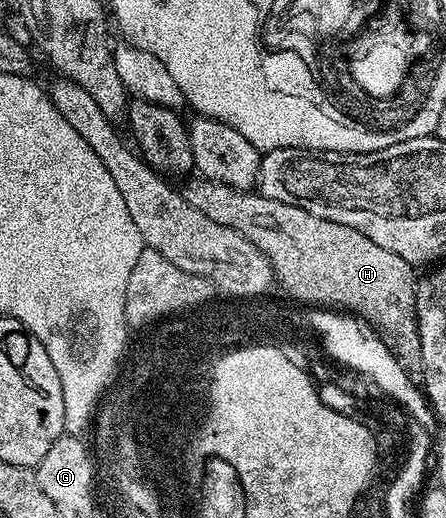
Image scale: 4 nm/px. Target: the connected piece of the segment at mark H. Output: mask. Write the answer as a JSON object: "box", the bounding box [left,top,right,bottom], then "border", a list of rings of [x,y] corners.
{"box":[182,176,423,383],"border":[[[192,176],[188,180],[182,186],[186,204],[198,208],[202,216],[210,216],[210,220],[218,220],[218,224],[226,224],[226,228],[246,236],[250,244],[267,256],[268,263],[280,272],[294,294],[314,302],[336,302],[345,315],[367,323],[384,341],[394,360],[398,360],[406,376],[414,383],[423,383],[420,318],[416,315],[418,274],[402,256],[386,252],[370,236],[362,236],[362,232],[354,232],[346,224],[322,220],[322,216],[314,216],[294,204],[282,204],[282,200],[270,200],[252,190],[230,188],[209,178]]]}

